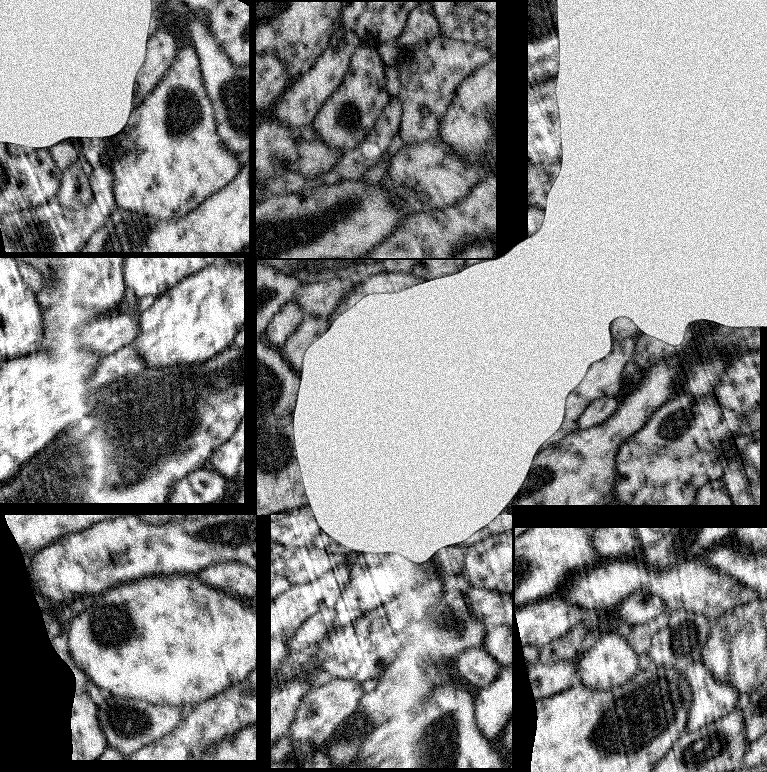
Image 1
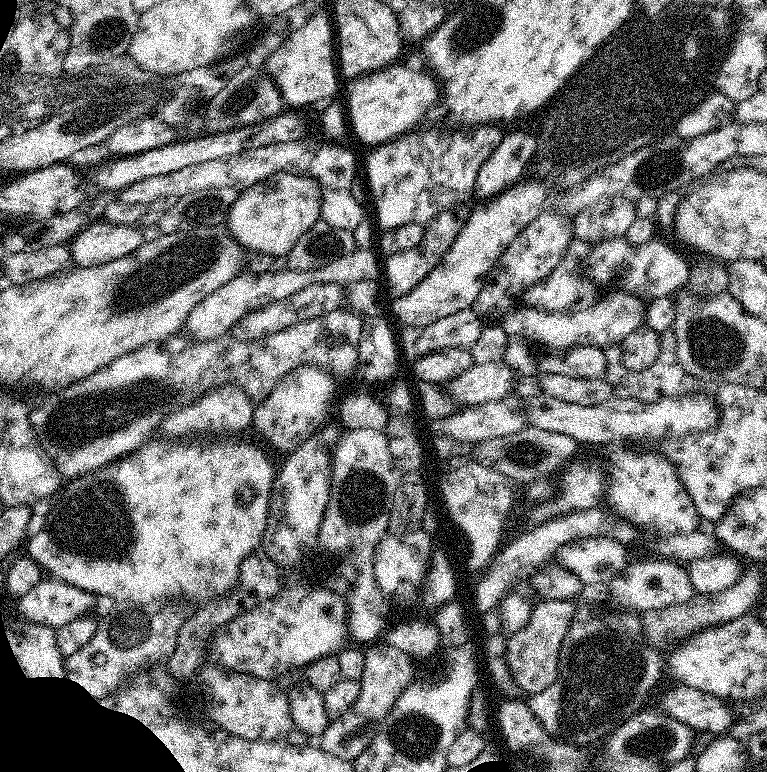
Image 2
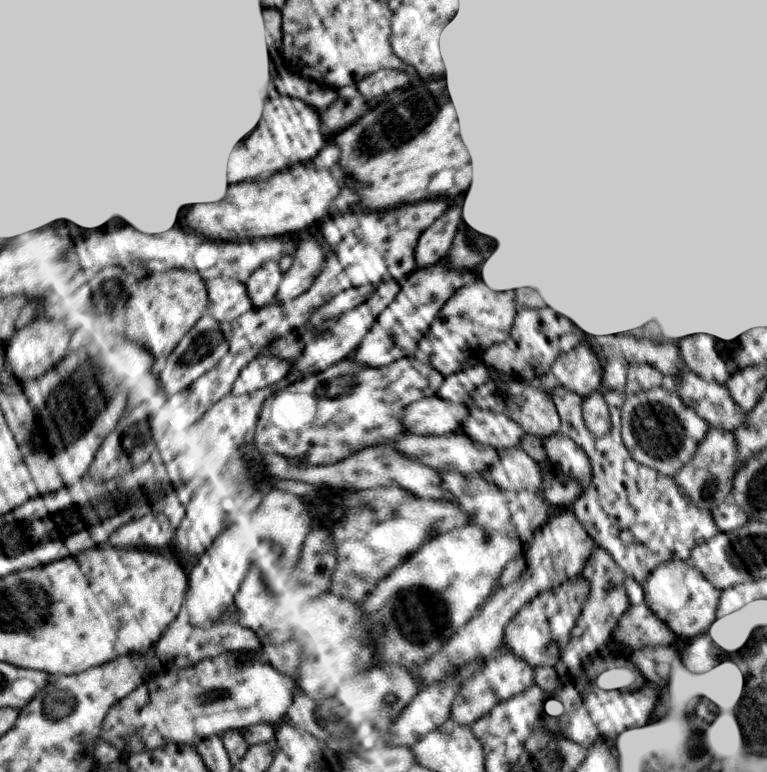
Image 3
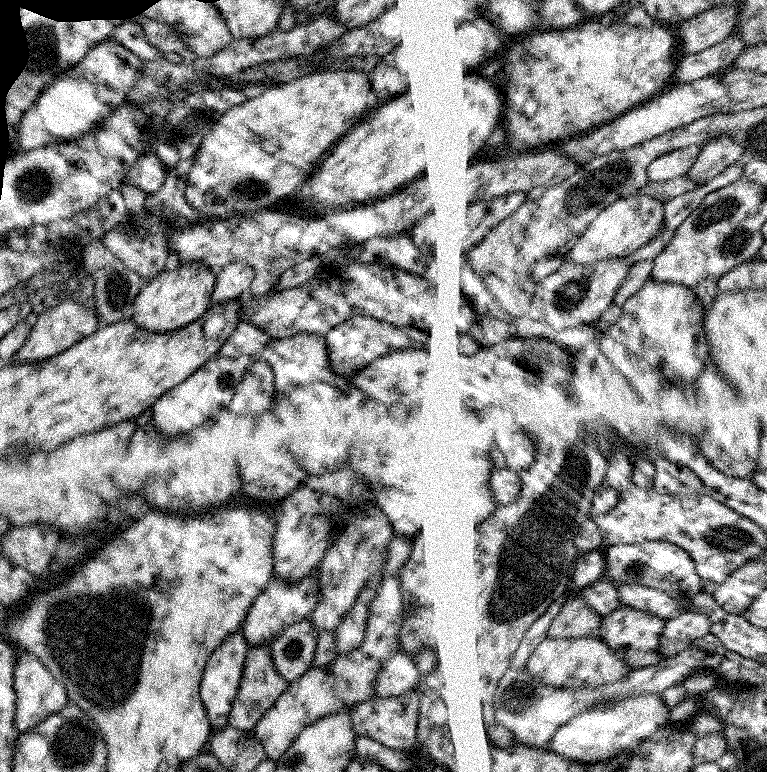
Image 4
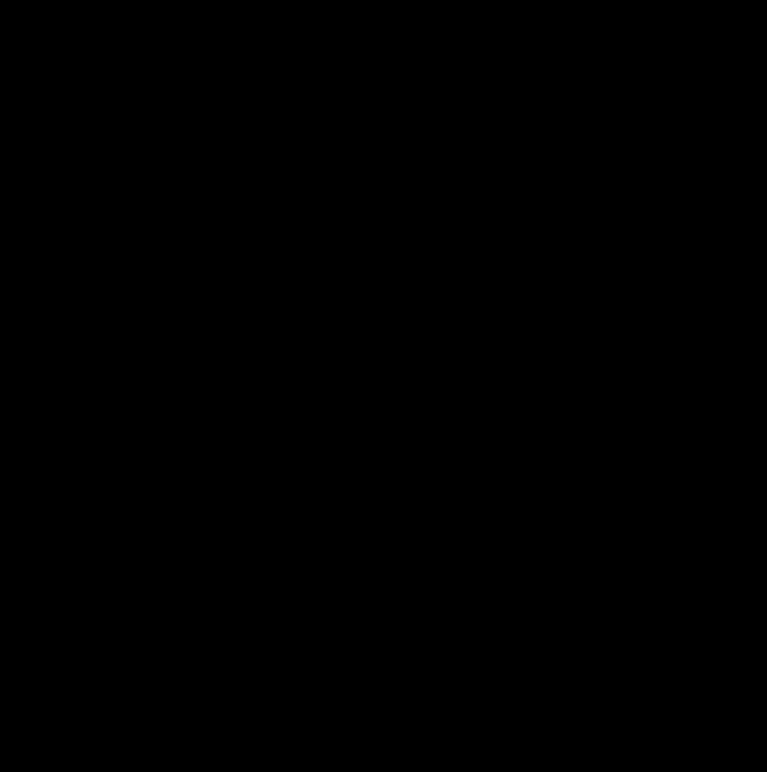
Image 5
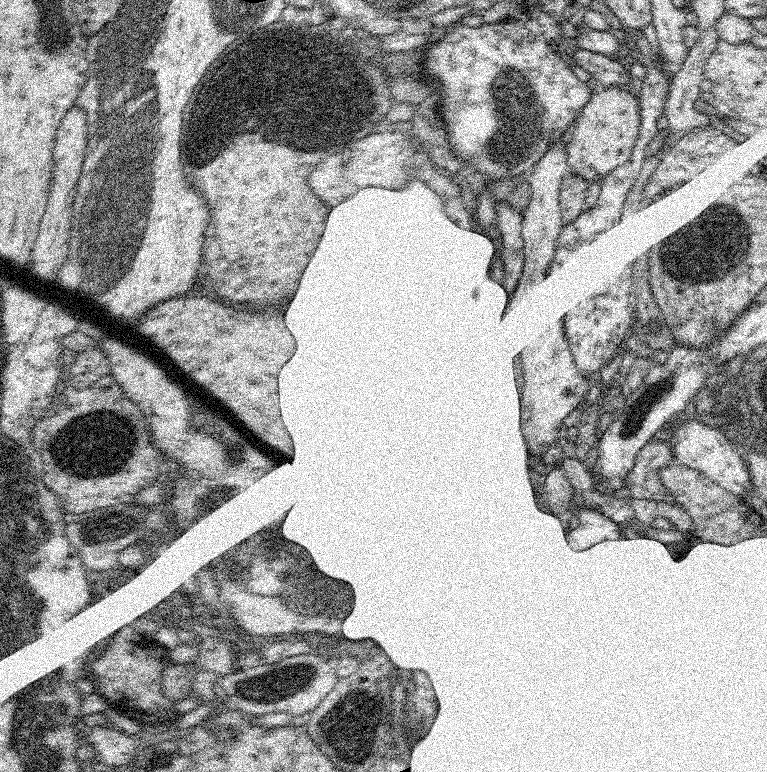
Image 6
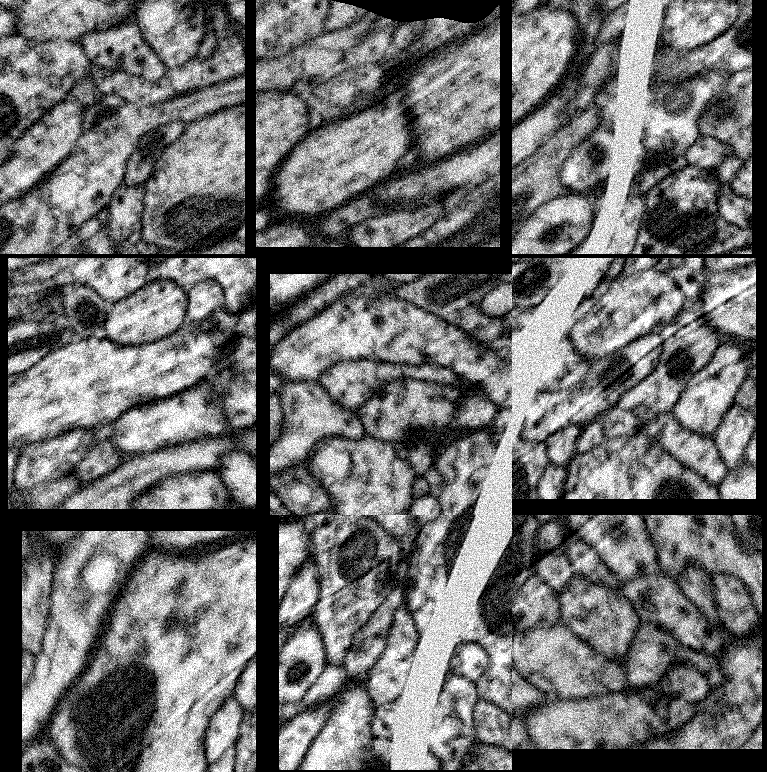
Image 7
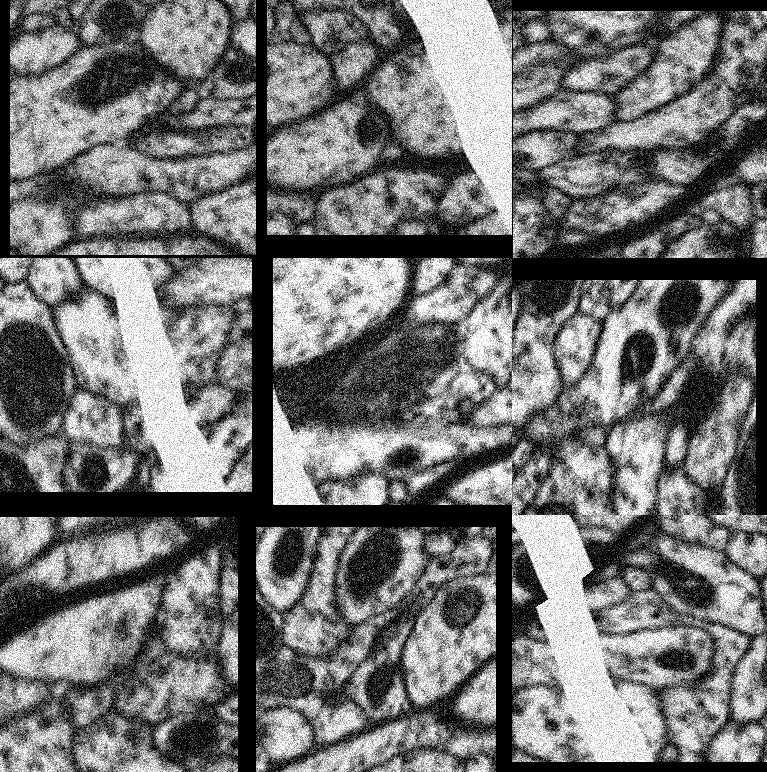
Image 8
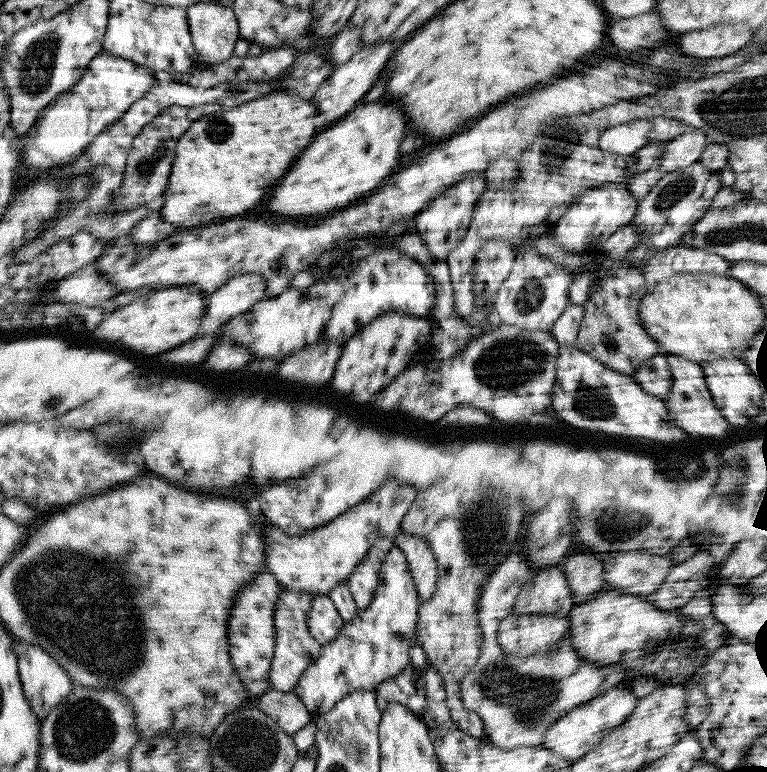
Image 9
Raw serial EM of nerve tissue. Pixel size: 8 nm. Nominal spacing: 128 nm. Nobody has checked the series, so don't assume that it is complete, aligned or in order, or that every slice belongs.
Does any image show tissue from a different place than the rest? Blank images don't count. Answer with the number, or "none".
6

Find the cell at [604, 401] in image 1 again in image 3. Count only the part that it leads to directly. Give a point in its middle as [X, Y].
[263, 372]

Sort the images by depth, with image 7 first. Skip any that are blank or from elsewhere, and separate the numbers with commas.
7, 4, 9, 8, 2, 3, 1

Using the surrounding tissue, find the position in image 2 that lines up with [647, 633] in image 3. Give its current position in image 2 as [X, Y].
[720, 556]

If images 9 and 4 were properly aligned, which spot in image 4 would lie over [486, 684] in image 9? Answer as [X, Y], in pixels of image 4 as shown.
[517, 705]

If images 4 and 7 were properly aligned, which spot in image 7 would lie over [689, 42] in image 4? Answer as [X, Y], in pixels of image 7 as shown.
[577, 23]

